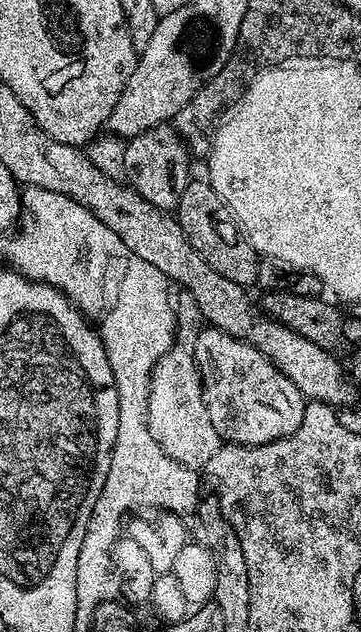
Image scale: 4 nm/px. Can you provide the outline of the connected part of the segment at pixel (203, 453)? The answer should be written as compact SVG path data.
M184 291L178 294L175 297L175 306L179 309L179 317L174 343L169 351L162 355L159 363L155 363L153 373L149 376L147 419L151 435L155 435L155 443L159 443L159 447L163 447L163 451L171 455L171 459L183 463L189 469L200 470L207 463L207 459L211 459L211 455L215 455L215 451L221 449L223 438L215 431L215 423L211 423L211 415L208 414L205 402L205 389L201 386L201 372L197 370L197 360L193 354L195 339L201 334L203 325L199 320L192 295Z

